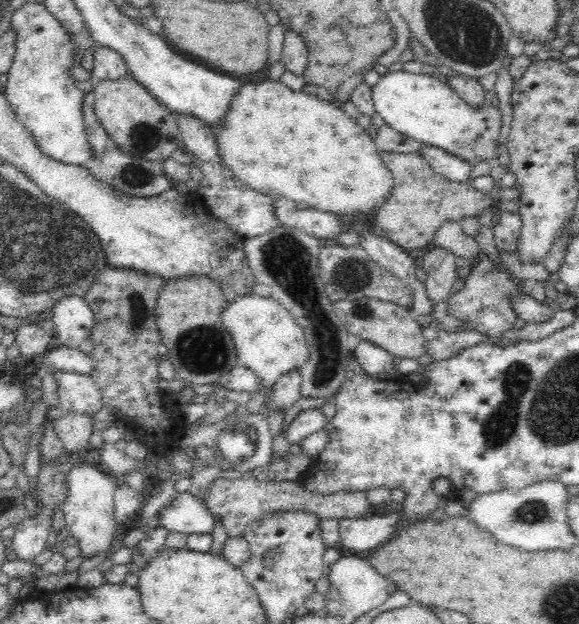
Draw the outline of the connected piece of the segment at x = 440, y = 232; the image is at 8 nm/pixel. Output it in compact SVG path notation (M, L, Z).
M445 221L437 229L433 243L452 251L457 257L463 257L467 262L481 253L477 240L463 232L460 222Z

